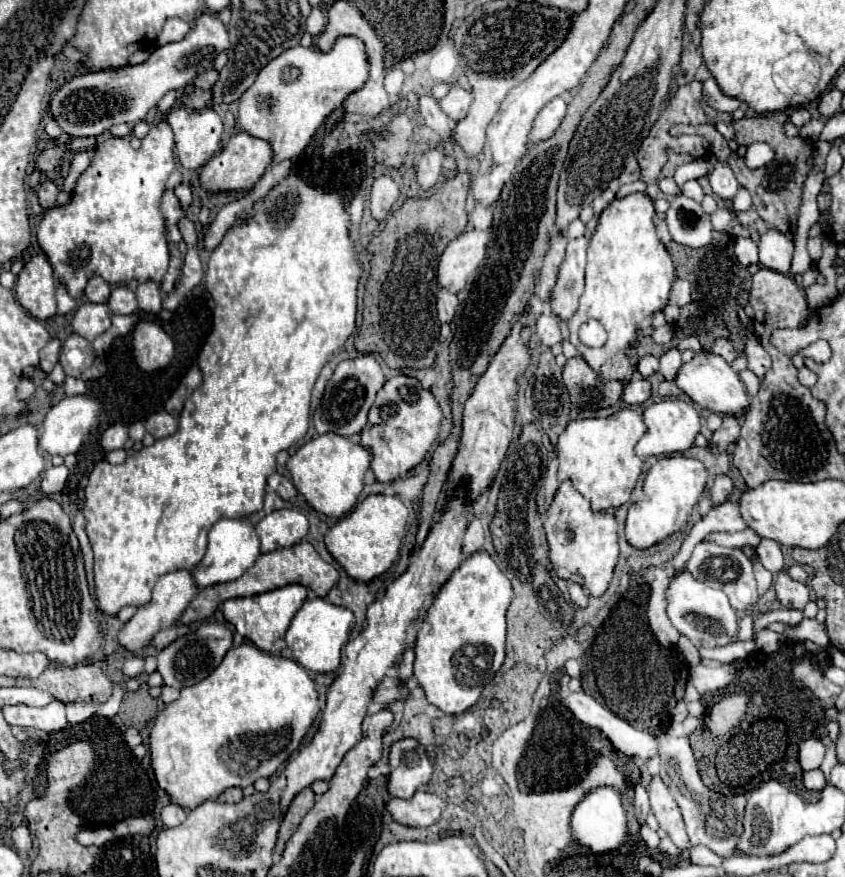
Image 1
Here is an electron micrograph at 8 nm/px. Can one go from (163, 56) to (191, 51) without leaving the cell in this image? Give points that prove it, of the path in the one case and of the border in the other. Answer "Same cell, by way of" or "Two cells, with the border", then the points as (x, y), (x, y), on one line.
Same cell, by way of (176, 52)

